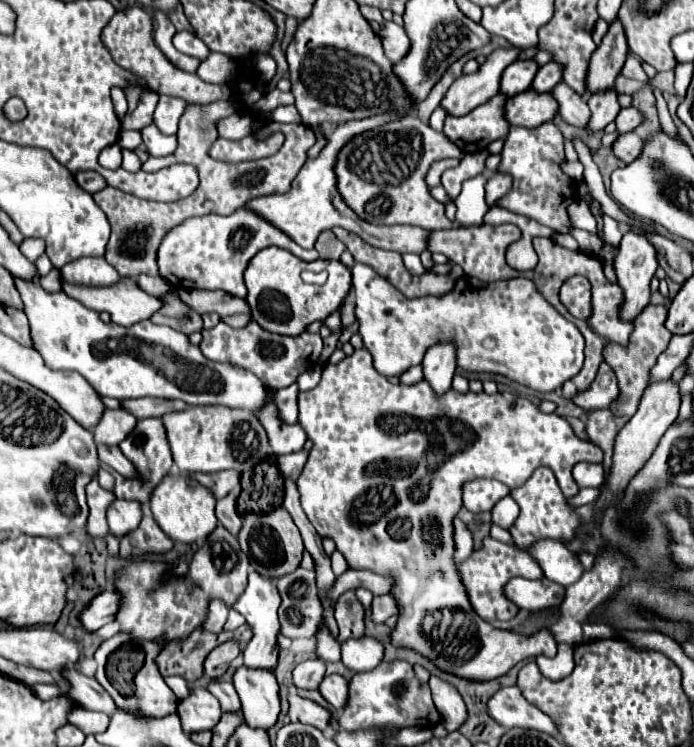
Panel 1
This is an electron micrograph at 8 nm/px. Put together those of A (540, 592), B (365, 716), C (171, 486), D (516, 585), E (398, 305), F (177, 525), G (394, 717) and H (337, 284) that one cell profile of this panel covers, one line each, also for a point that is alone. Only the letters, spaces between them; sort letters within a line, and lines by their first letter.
A D
B G
C F
E
H

